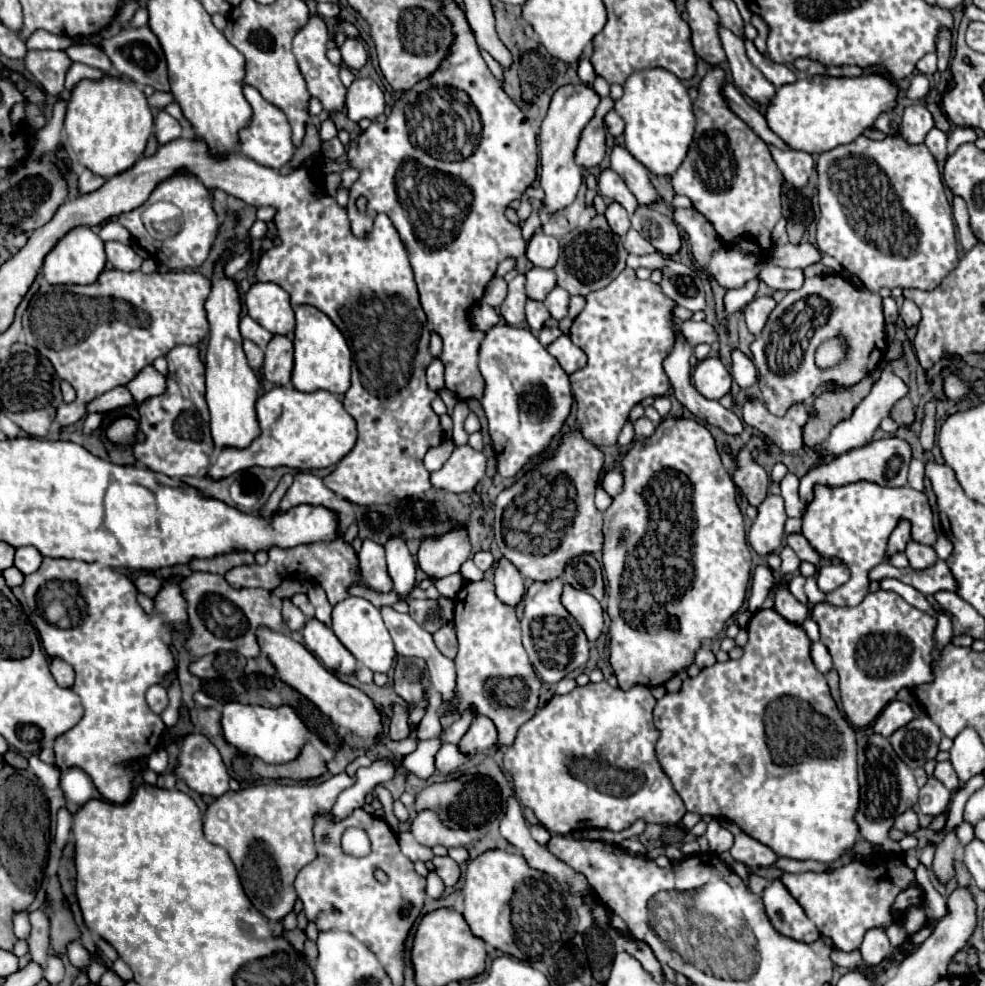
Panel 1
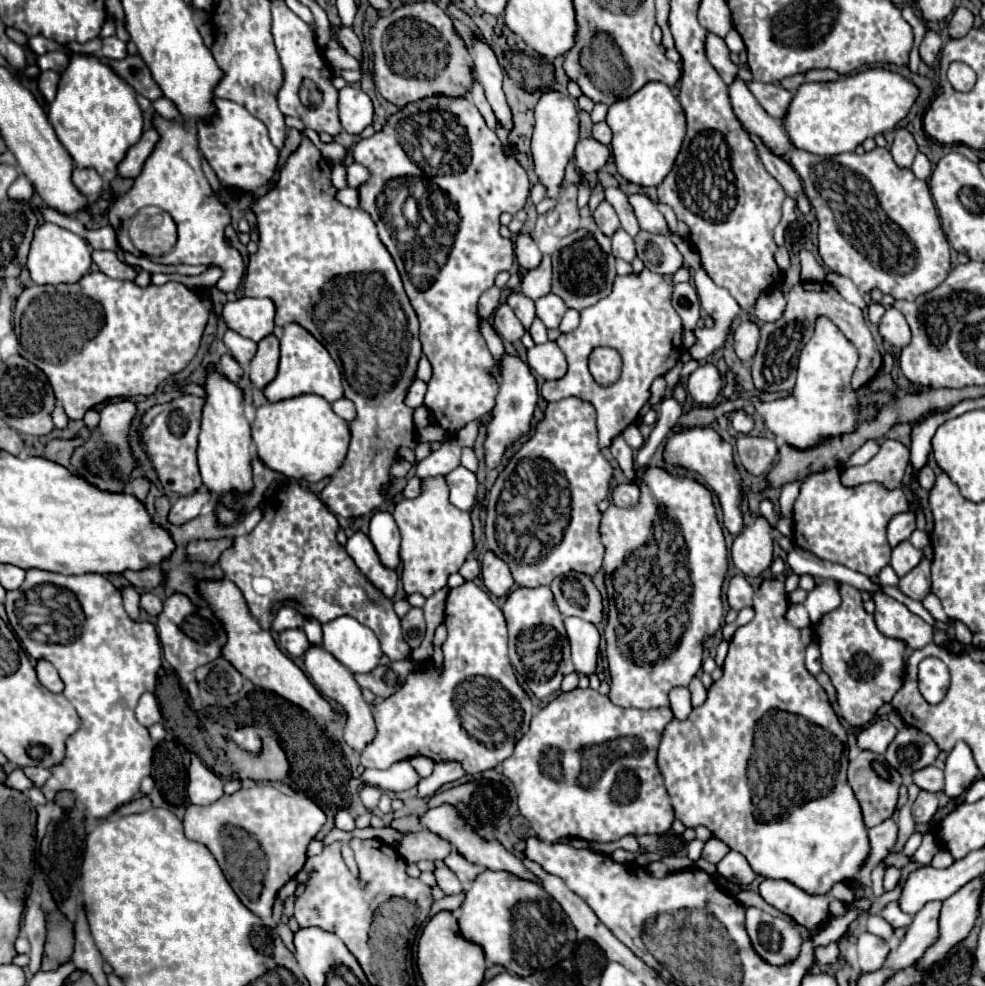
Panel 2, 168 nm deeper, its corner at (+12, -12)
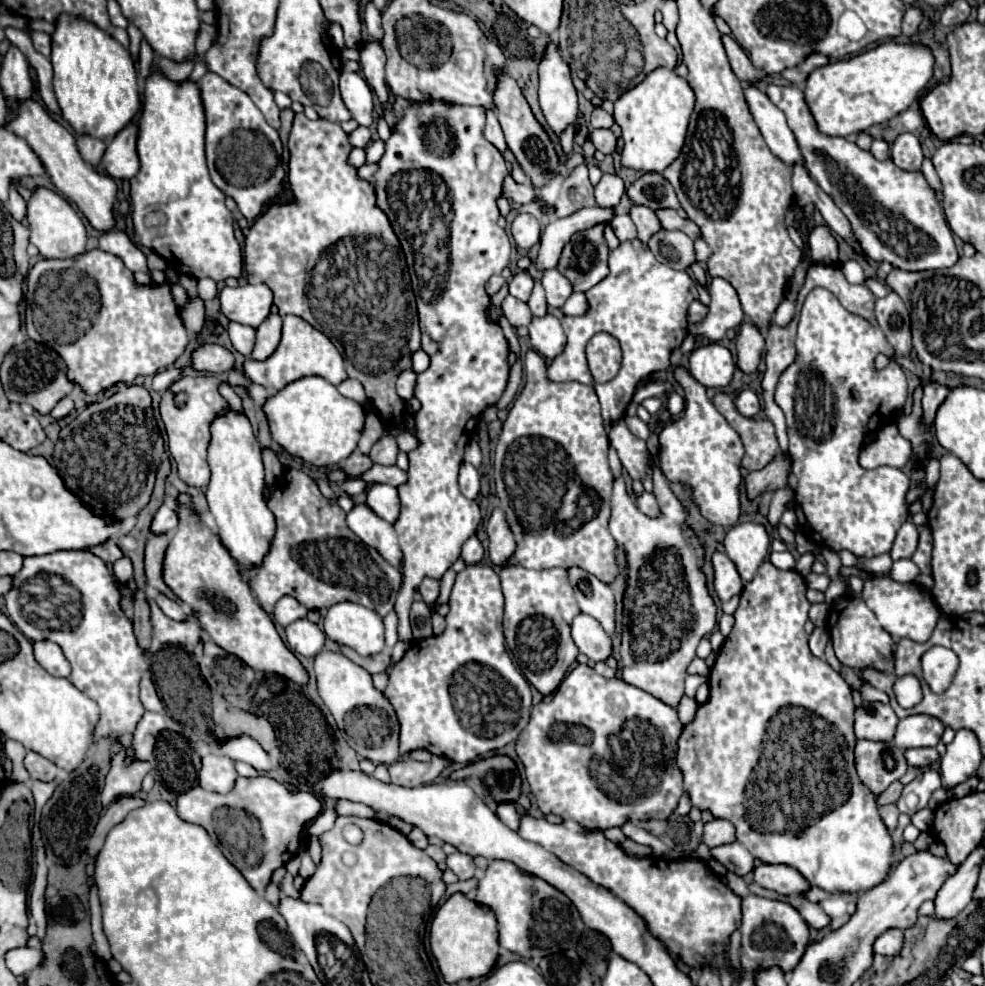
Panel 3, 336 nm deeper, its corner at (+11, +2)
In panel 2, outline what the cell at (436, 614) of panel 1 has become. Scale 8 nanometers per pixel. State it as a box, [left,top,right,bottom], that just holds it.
[401,607,425,649]

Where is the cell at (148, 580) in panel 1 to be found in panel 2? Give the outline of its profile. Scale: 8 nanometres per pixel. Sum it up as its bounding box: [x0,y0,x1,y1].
[141,593,163,615]

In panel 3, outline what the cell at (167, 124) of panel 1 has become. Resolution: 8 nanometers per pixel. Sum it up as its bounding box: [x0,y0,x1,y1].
[102,123,140,179]

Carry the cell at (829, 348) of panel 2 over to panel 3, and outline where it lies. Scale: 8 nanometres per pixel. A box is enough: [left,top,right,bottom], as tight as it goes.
[776,289,908,557]

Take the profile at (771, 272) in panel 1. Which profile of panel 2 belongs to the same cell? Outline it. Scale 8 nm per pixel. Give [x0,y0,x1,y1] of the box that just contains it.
[755,289,785,323]

